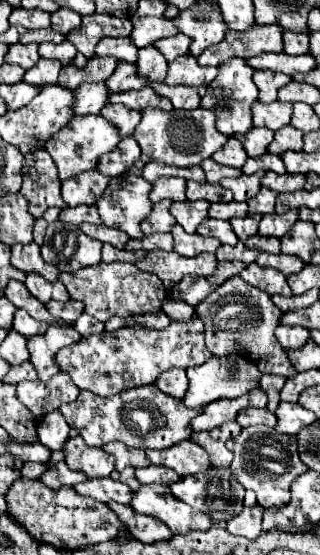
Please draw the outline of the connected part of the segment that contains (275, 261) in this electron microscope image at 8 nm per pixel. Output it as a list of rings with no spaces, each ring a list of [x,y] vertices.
[[[259,253],[257,265],[263,265],[263,267],[273,267],[277,271],[281,271],[283,275],[291,275],[291,273],[299,273],[303,269],[303,261],[295,255],[285,255],[285,253],[279,253],[279,255],[271,255],[271,253]]]

